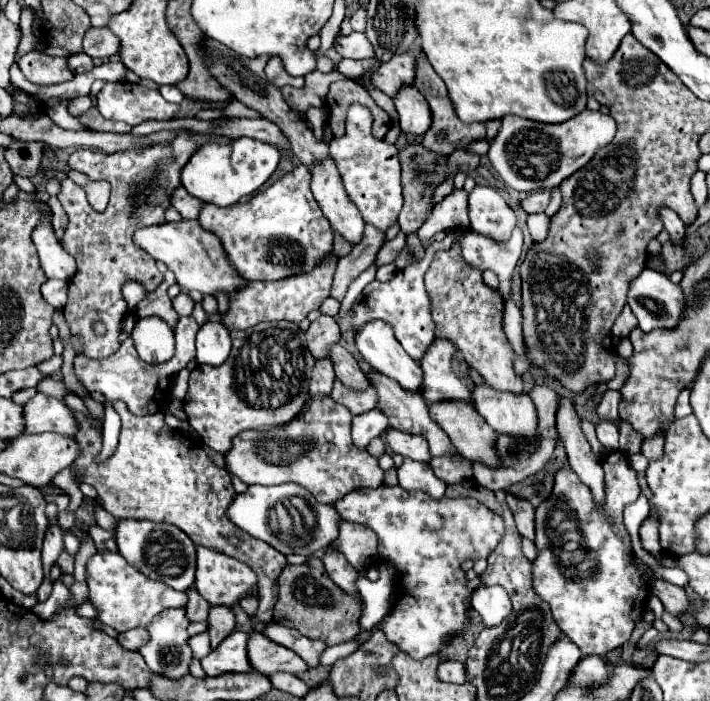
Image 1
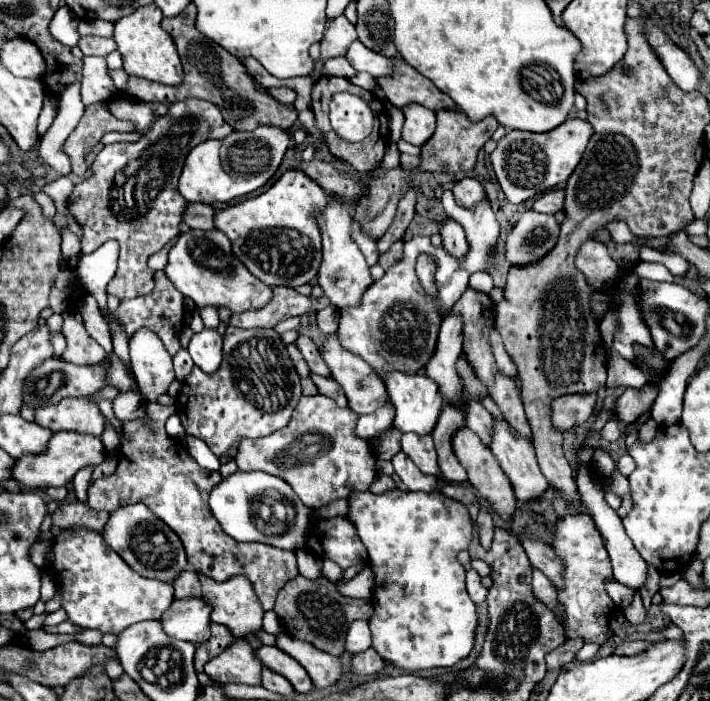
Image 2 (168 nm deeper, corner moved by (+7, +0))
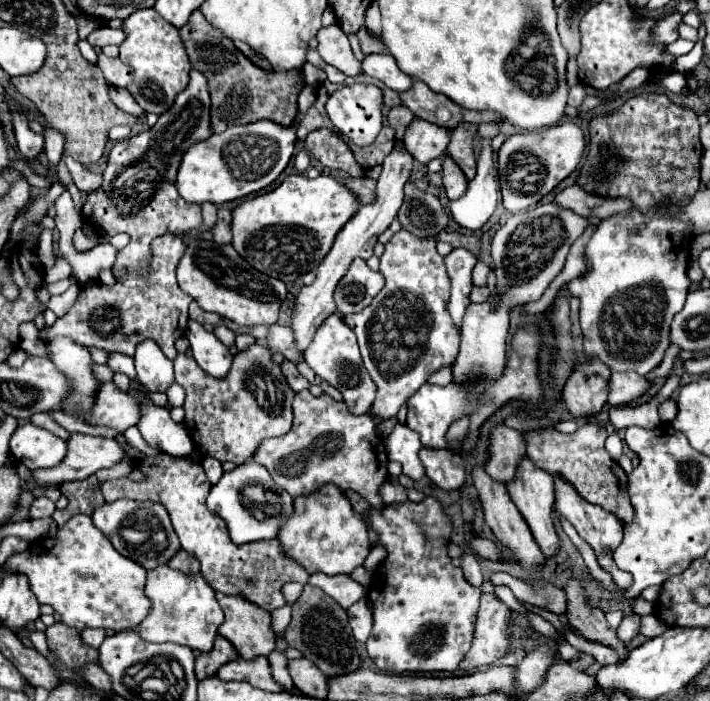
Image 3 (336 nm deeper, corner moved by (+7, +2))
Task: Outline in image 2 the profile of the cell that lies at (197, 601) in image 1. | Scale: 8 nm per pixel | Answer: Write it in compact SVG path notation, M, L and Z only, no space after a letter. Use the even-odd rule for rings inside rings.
M193 569L183 571L175 581L175 599L189 599L189 597L199 597L201 595L201 583L197 579L197 573Z

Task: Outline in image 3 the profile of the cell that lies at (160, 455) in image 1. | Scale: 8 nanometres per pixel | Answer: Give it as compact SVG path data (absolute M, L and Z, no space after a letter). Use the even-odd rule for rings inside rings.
M160 452L157 456L146 456L137 461L136 468L141 469L147 479L135 483L123 477L103 483L101 491L105 501L111 503L121 497L127 497L135 501L155 501L165 505L173 529L181 541L181 547L199 559L201 573L215 591L225 595L239 595L267 611L275 611L285 605L285 597L281 593L285 583L307 583L309 573L305 573L305 569L301 569L301 565L297 565L295 561L289 561L285 555L281 555L281 545L277 539L255 541L245 545L235 545L231 541L225 521L219 515L211 513L205 505L211 481L207 479L199 463L193 463L185 457L173 459L171 455Z

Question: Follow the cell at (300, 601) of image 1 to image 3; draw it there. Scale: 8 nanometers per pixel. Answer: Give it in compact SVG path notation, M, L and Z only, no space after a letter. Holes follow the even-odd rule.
M305 585L297 603L291 605L291 623L285 629L285 641L303 653L305 659L315 663L325 677L339 677L361 667L361 657L357 653L357 641L349 627L347 611L341 609L329 595L313 585Z

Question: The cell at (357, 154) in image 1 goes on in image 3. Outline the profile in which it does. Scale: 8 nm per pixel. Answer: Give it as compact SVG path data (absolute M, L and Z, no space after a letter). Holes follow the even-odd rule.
M355 83L355 85L345 85L339 91L335 91L329 101L327 101L327 113L337 131L345 137L349 137L357 145L373 143L377 133L383 127L383 93L375 85L365 85L365 83Z

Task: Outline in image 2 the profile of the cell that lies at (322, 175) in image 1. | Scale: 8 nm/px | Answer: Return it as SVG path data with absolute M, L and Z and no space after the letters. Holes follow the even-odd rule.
M329 193L329 207L325 207L321 215L317 215L317 225L321 227L321 235L323 235L323 263L319 267L317 281L335 307L357 305L361 299L361 293L373 283L369 275L369 265L365 263L365 257L361 255L361 249L357 247L357 243L353 243L351 223L353 223L353 217L345 209L343 201L337 199L337 195Z

